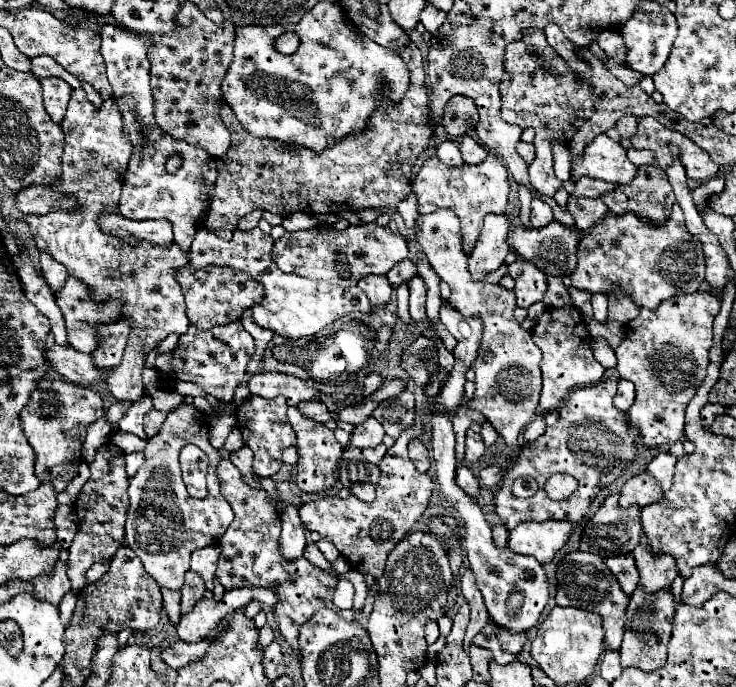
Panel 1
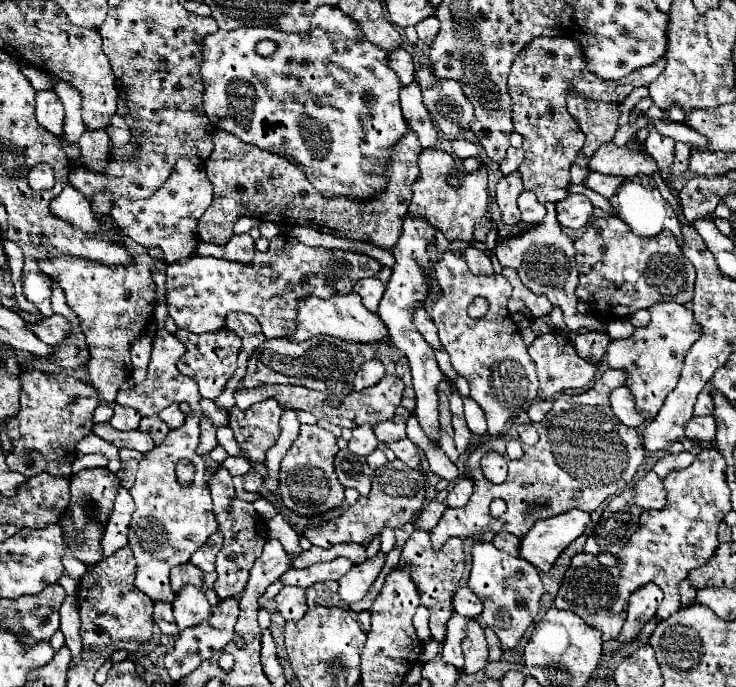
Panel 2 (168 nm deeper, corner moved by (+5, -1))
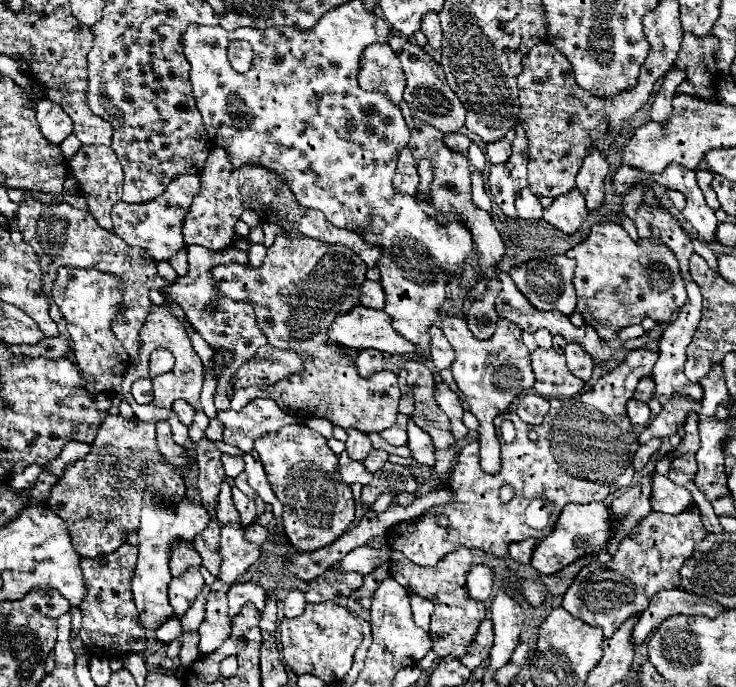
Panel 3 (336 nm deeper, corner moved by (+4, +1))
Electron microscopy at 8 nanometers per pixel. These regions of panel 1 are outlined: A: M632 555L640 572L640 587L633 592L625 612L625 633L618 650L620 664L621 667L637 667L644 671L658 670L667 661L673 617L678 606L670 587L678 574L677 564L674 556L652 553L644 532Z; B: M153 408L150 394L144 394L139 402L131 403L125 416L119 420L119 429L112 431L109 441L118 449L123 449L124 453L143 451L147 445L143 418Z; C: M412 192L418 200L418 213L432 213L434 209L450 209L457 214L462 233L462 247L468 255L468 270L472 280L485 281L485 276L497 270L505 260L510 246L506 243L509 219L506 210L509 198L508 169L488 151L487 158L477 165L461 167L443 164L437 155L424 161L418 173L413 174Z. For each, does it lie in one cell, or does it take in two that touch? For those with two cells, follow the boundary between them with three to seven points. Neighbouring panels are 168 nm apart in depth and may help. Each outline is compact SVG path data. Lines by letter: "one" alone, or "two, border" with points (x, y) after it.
A: two, border (640, 587), (647, 592), (657, 592), (662, 588), (669, 587)
B: two, border (119, 429), (132, 432), (138, 437), (145, 439)
C: two, border (506, 214), (490, 213), (483, 220), (476, 241), (468, 255)

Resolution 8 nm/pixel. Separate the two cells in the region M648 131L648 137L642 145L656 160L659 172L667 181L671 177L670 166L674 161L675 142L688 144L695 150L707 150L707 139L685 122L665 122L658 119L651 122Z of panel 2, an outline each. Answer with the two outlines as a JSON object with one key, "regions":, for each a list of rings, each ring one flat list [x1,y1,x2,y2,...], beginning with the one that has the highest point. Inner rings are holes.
{"regions":[[[658,119,652,121,651,126,654,126,665,137,671,137,675,142,688,144,695,150,707,150,707,139,699,132,688,127,685,122,665,122]],[[649,126,648,137,642,142,644,149,656,160,659,172,664,180,671,177,670,166,674,161,675,141,671,137,660,134,654,126]]]}

